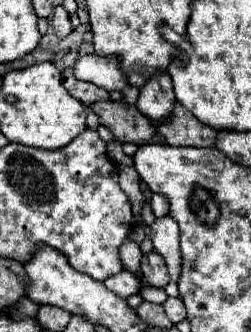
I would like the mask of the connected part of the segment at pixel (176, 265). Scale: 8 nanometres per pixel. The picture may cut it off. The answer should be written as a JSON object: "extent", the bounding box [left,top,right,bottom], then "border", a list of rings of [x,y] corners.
{"extent":[152,218,180,282],"border":[[[156,218],[156,222],[152,224],[152,244],[154,244],[154,252],[158,252],[170,272],[172,282],[178,282],[180,278],[180,230],[178,224],[170,218]]]}

